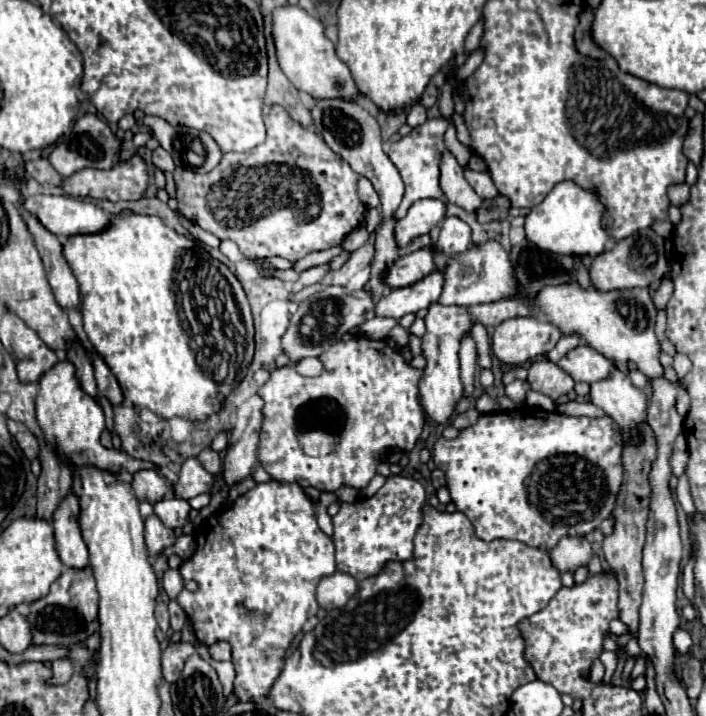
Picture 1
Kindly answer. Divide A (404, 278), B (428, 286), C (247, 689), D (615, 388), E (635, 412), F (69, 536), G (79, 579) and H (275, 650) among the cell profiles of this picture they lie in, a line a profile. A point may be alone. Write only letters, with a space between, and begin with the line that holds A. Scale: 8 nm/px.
A
B
C H
D E
F
G

